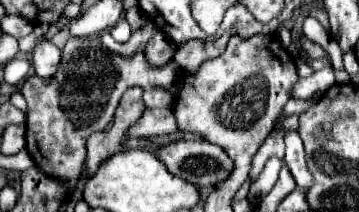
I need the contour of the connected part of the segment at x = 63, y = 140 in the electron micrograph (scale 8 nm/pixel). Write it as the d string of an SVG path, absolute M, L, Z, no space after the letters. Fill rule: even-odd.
M96 36L68 40L62 54L66 56L60 62L58 76L42 80L32 74L26 78L20 92L28 102L26 150L40 170L74 186L84 166L84 140L112 122L122 94L138 82L148 82L148 88L168 90L178 78L180 68L176 68L176 64L168 64L160 70L148 68L142 52L124 58L102 46ZM32 96L36 96L36 100L30 100Z

